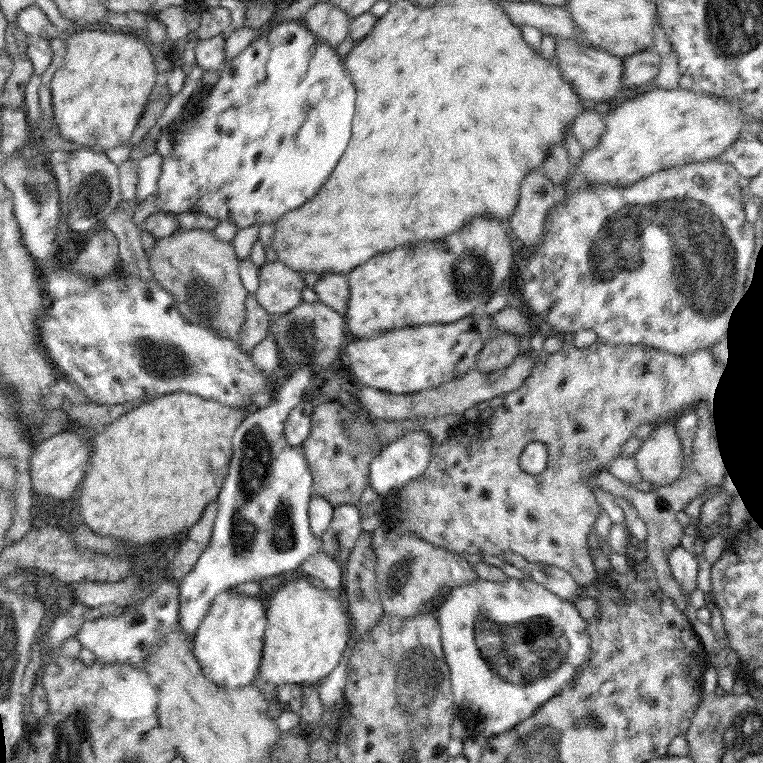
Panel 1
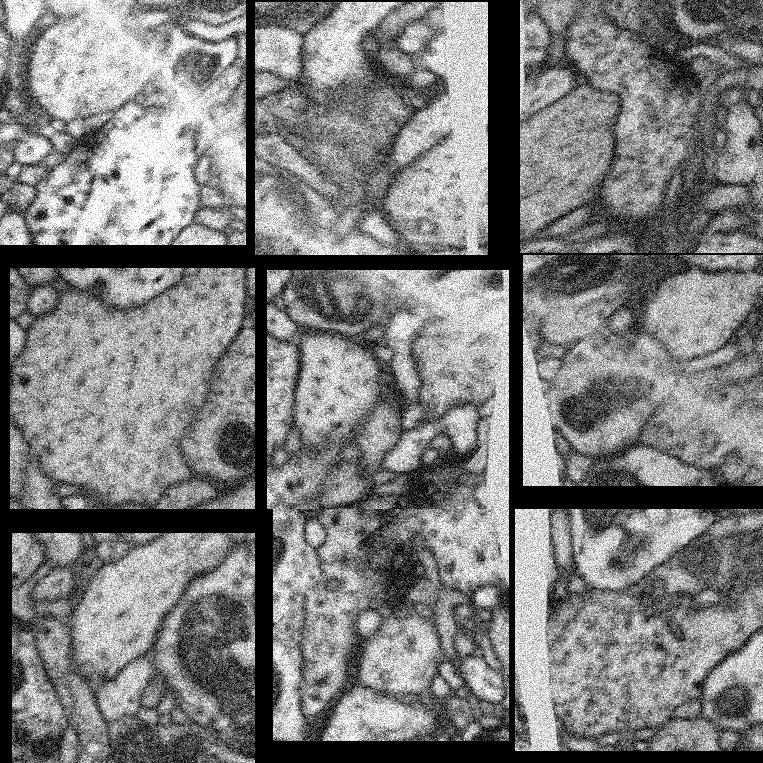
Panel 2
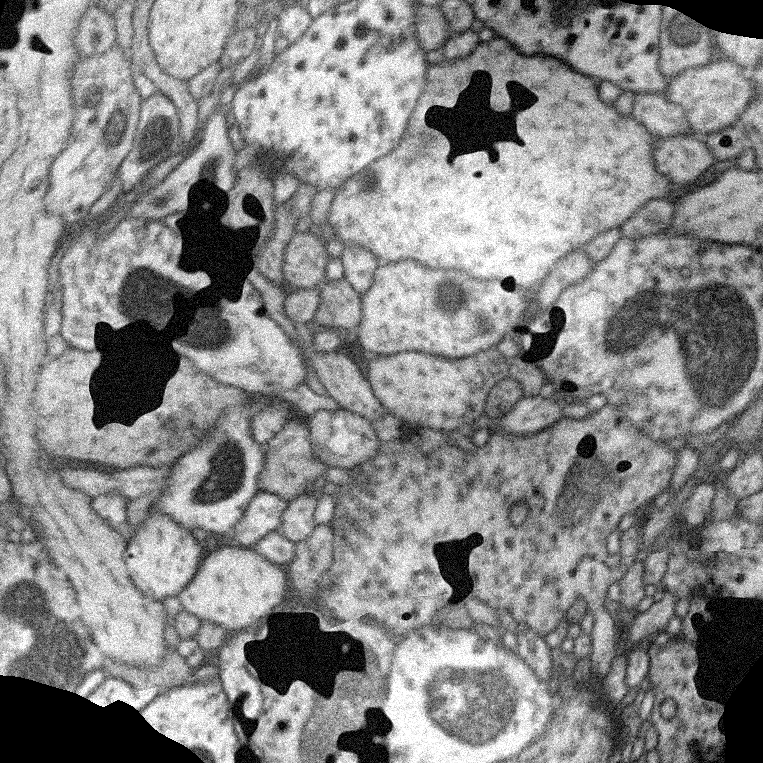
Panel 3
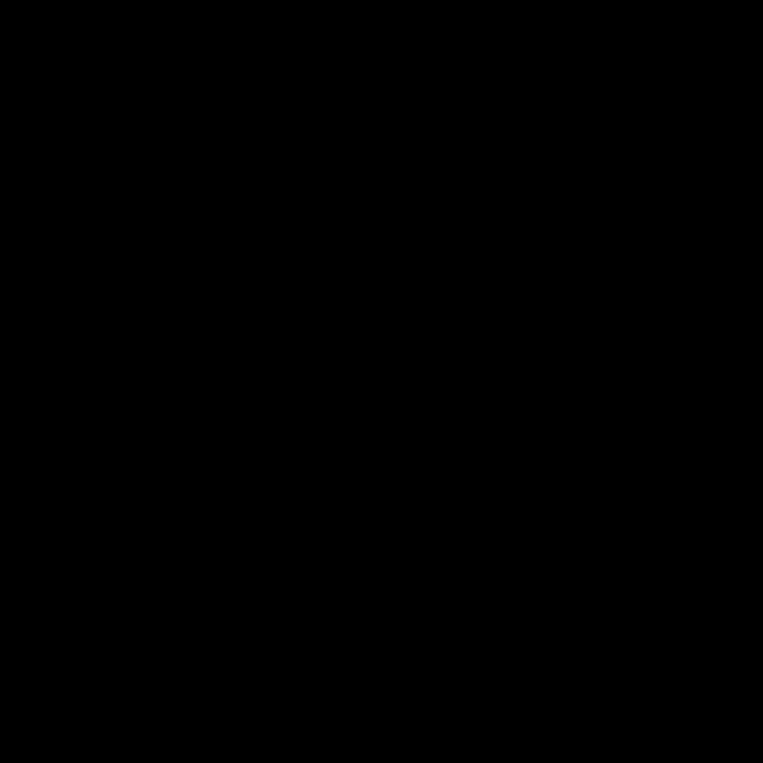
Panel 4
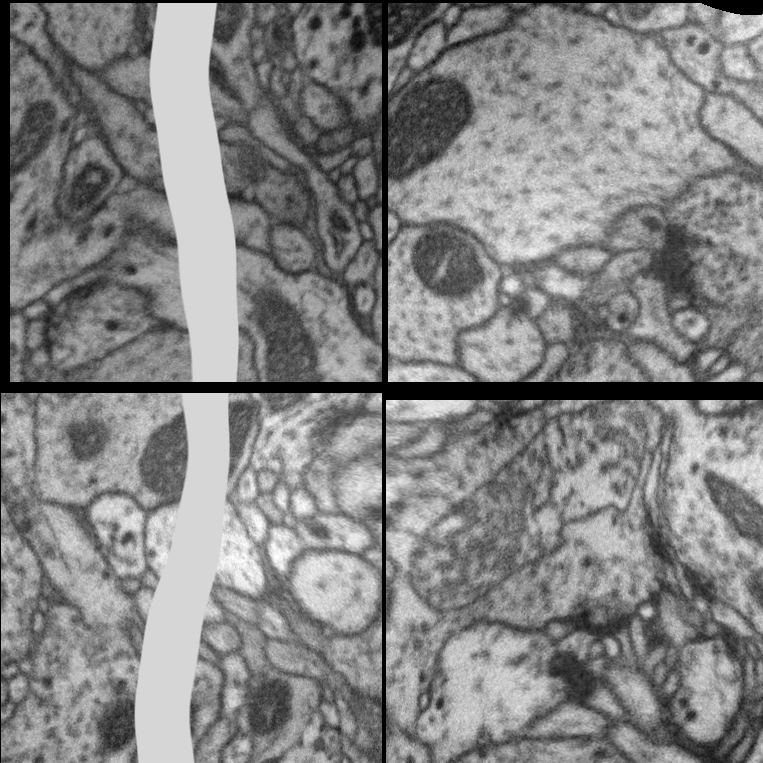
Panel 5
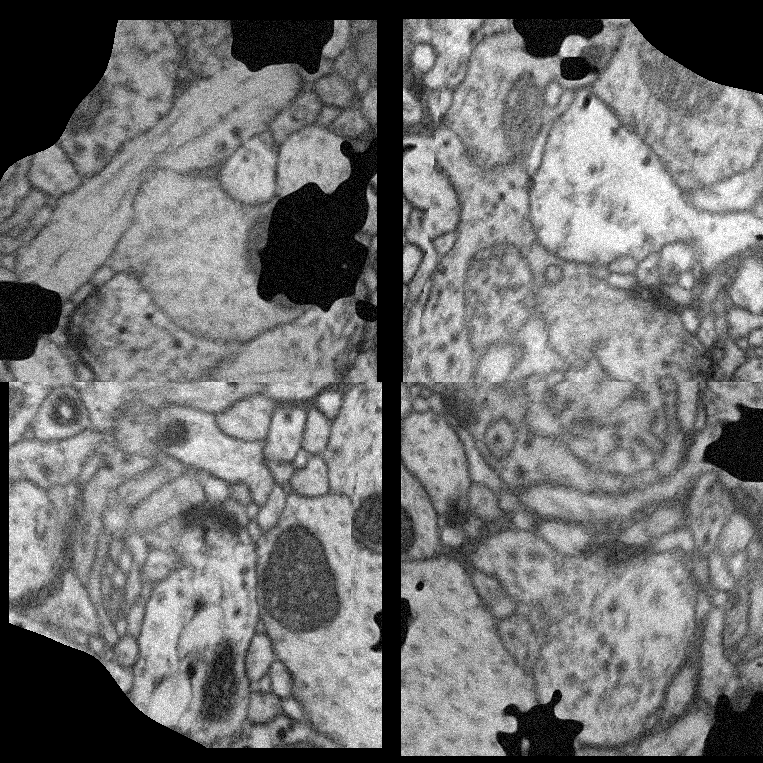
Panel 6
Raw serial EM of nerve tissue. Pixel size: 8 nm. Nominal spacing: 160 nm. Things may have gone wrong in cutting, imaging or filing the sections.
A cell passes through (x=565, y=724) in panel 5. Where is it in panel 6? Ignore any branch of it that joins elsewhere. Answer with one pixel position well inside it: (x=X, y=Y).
(x=742, y=190)

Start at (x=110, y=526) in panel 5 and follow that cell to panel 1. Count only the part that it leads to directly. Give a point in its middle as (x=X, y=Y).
(x=128, y=639)

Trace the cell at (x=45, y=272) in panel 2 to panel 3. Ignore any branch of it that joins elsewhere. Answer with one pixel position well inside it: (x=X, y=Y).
(x=433, y=32)

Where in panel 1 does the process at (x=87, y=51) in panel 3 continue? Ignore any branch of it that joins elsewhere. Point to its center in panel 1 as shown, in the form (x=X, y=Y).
(x=14, y=125)

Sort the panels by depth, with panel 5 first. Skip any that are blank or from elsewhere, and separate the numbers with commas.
5, 6, 3, 1, 2

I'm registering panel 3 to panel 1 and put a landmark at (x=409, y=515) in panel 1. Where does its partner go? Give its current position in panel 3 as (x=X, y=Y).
(x=375, y=538)

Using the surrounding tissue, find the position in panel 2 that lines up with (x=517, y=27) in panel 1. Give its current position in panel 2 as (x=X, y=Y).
(x=35, y=475)

